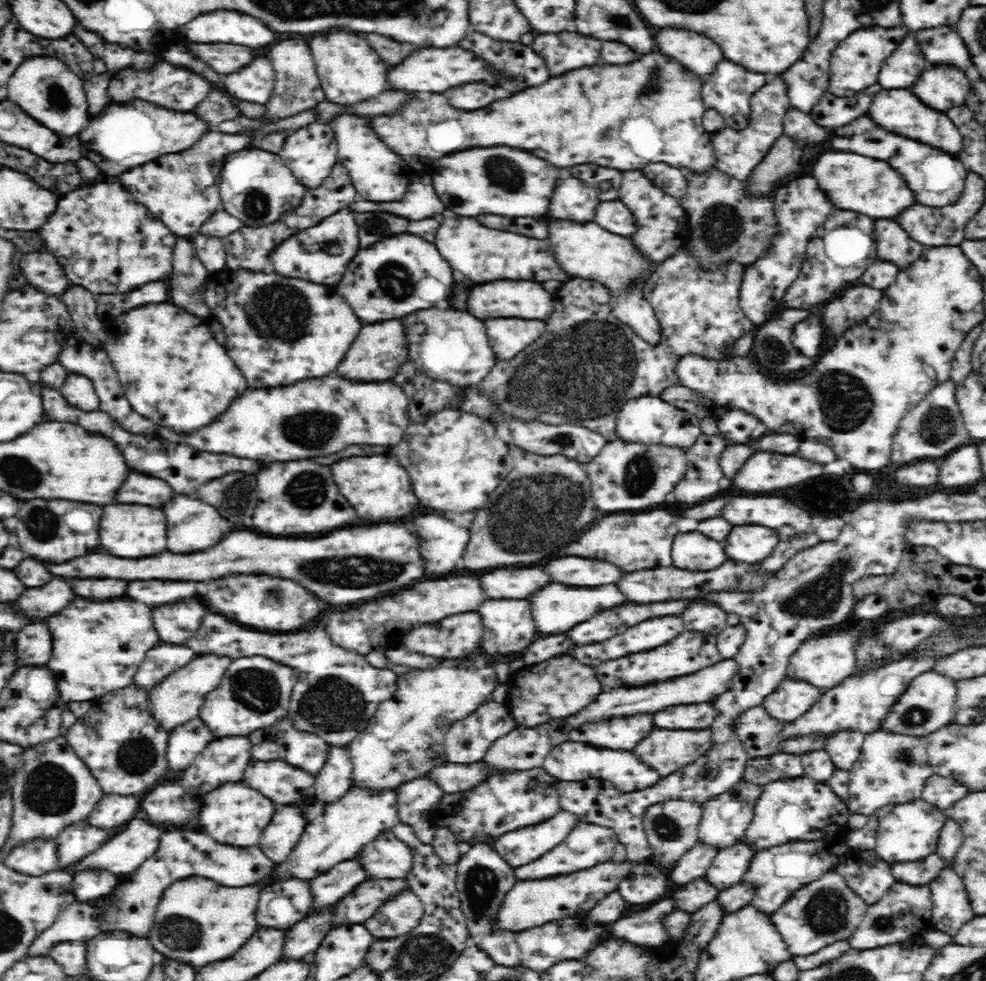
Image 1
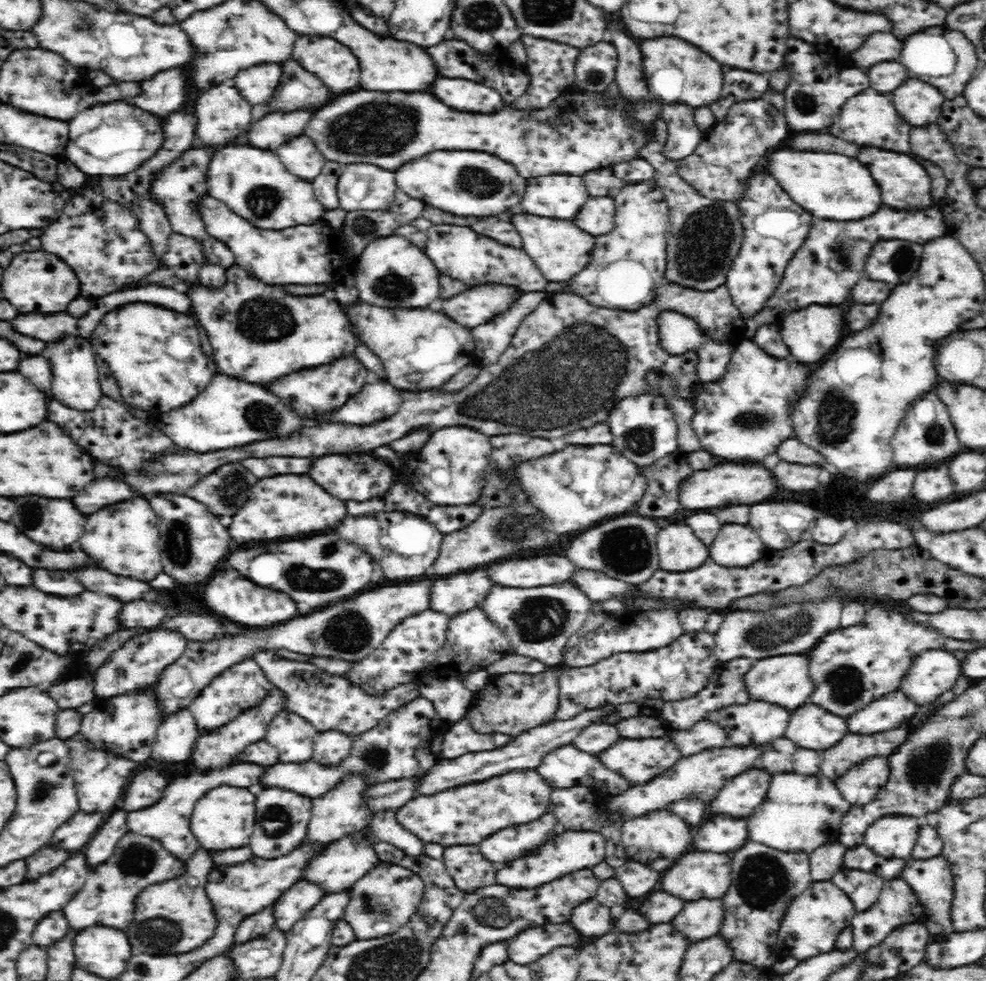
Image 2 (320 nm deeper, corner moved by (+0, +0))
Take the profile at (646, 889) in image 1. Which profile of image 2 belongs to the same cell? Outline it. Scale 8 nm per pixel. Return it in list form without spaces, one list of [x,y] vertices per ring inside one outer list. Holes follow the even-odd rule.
[[[628,862],[616,870],[616,880],[624,886],[628,896],[640,898],[640,896],[646,896],[652,890],[656,890],[660,874],[642,864]]]

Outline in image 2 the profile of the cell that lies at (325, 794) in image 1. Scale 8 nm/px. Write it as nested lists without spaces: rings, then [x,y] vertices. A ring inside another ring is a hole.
[[[338,730],[320,732],[314,744],[314,760],[324,766],[338,766],[350,754],[352,746],[352,737]]]

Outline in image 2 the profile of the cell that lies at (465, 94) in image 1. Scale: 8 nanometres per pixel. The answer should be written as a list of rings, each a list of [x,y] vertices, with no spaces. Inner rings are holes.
[[[440,78],[434,82],[432,92],[456,110],[468,112],[492,112],[502,106],[502,98],[494,88],[488,88],[474,80],[462,78]]]

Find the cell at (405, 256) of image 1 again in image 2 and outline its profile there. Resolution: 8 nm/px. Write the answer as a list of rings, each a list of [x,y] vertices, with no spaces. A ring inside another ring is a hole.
[[[388,236],[374,240],[365,248],[356,262],[356,288],[364,304],[382,308],[424,309],[438,298],[438,268],[414,244],[402,236]]]

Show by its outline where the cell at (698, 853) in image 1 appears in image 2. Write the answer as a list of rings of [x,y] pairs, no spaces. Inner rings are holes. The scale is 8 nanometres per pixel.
[[[714,818],[700,822],[702,826],[694,834],[692,848],[698,852],[720,852],[732,854],[748,841],[747,824],[730,818]]]

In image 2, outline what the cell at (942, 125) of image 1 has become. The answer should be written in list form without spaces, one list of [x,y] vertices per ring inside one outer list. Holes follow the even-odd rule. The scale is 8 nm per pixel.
[[[871,87],[865,93],[850,98],[850,102],[844,104],[840,118],[836,120],[836,126],[830,128],[830,134],[844,138],[848,142],[854,142],[858,146],[878,146],[886,150],[912,154],[909,138],[913,127],[898,114],[888,94],[879,93]]]

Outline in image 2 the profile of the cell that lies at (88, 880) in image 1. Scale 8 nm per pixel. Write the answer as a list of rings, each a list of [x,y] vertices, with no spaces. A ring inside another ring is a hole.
[[[114,810],[102,824],[102,828],[88,842],[81,851],[86,859],[89,870],[108,862],[117,850],[119,843],[127,836],[128,827],[125,823],[125,814],[122,810]]]

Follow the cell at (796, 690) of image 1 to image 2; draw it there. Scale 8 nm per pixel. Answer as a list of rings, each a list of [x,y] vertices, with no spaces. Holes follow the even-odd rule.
[[[752,699],[746,704],[728,706],[722,710],[712,712],[708,718],[710,721],[716,721],[726,727],[728,736],[732,739],[734,745],[746,745],[750,743],[764,744],[780,738],[790,722],[792,710],[782,707],[780,704],[766,702],[764,699]]]

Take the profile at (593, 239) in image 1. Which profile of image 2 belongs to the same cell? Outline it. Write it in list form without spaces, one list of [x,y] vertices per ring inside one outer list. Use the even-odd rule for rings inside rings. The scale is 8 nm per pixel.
[[[518,214],[514,216],[512,222],[520,228],[520,234],[524,238],[524,250],[532,256],[532,260],[542,270],[546,280],[558,283],[571,281],[591,264],[592,256],[588,252],[590,248],[594,248],[594,236],[580,230],[572,220]]]

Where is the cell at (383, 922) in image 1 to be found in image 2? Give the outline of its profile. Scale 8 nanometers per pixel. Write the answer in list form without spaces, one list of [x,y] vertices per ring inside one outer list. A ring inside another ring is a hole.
[[[380,863],[374,870],[368,872],[351,889],[350,906],[348,906],[345,920],[354,929],[357,939],[368,940],[382,938],[384,935],[394,934],[400,927],[404,927],[418,910],[422,900],[424,883],[411,870],[391,863]]]

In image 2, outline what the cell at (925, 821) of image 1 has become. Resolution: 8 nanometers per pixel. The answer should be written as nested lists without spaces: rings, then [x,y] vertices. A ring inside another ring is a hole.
[[[896,814],[878,818],[866,830],[864,844],[880,856],[911,859],[923,818]]]

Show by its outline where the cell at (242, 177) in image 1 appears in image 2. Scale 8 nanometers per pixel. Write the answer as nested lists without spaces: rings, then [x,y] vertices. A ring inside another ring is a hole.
[[[248,146],[222,148],[210,162],[207,174],[209,196],[223,202],[234,214],[266,230],[318,223],[326,211],[316,198],[311,181],[290,173],[270,150]]]

